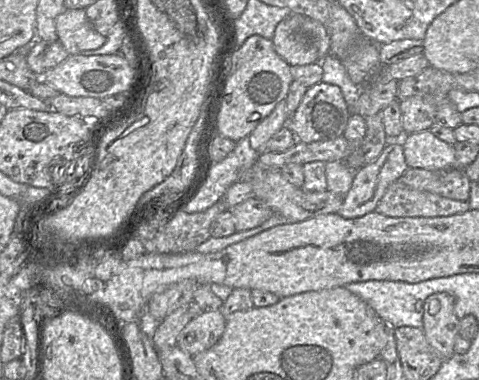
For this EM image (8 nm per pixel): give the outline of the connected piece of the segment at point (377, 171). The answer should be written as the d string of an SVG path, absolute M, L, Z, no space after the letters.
M386 144L377 159L355 171L352 186L337 213L350 219L375 211L388 187L408 168L403 146Z

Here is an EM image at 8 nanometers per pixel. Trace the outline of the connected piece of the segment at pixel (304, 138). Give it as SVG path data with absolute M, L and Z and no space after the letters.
M319 82L306 90L298 108L291 118L287 118L284 127L287 127L299 142L311 143L341 136L349 118L349 107L341 89L336 85Z

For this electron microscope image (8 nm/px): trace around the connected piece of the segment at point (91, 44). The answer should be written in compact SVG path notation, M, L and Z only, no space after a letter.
M65 9L56 19L56 32L70 55L98 49L107 41L95 30L85 9Z

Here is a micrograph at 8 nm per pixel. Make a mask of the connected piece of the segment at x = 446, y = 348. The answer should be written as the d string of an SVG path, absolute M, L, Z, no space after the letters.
M440 292L428 296L423 306L423 332L430 345L443 360L449 359L455 354L455 339L459 335L460 319L455 314L454 305L455 299L452 295Z

